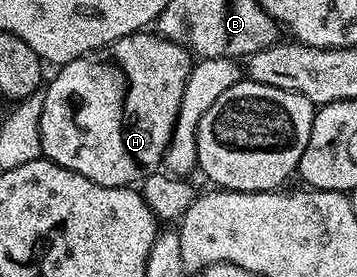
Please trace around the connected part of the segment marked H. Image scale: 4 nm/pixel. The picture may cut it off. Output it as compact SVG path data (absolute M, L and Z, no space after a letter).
M137 32L119 38L95 54L59 67L52 83L50 78L42 90L44 103L40 131L43 157L103 186L132 186L147 174L157 173L176 127L178 108L182 104L182 92L190 69L188 58L189 51L159 34Z

